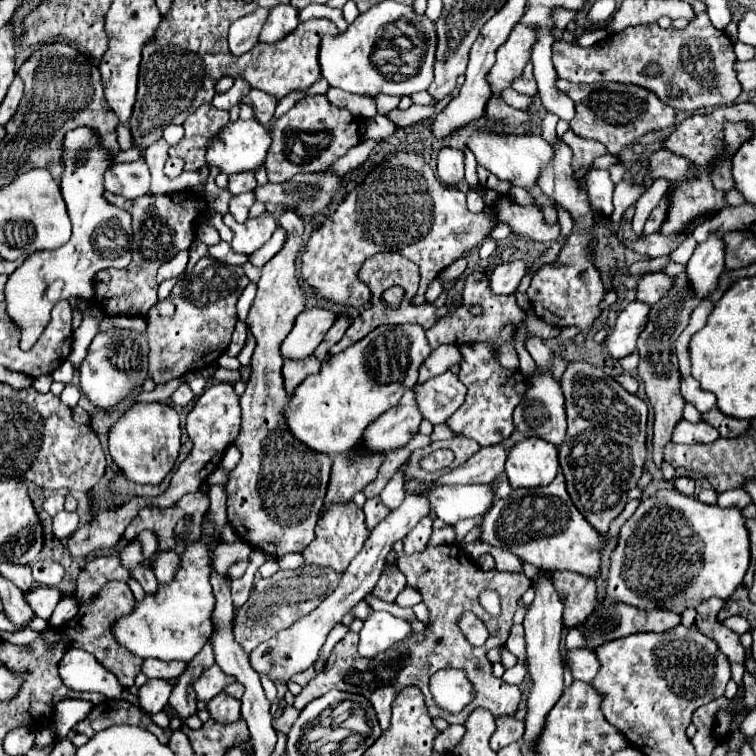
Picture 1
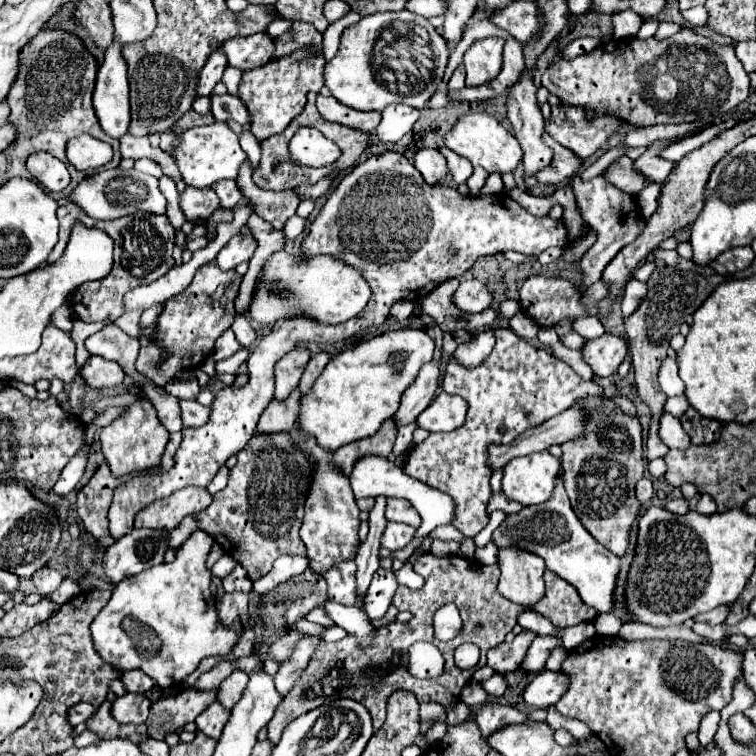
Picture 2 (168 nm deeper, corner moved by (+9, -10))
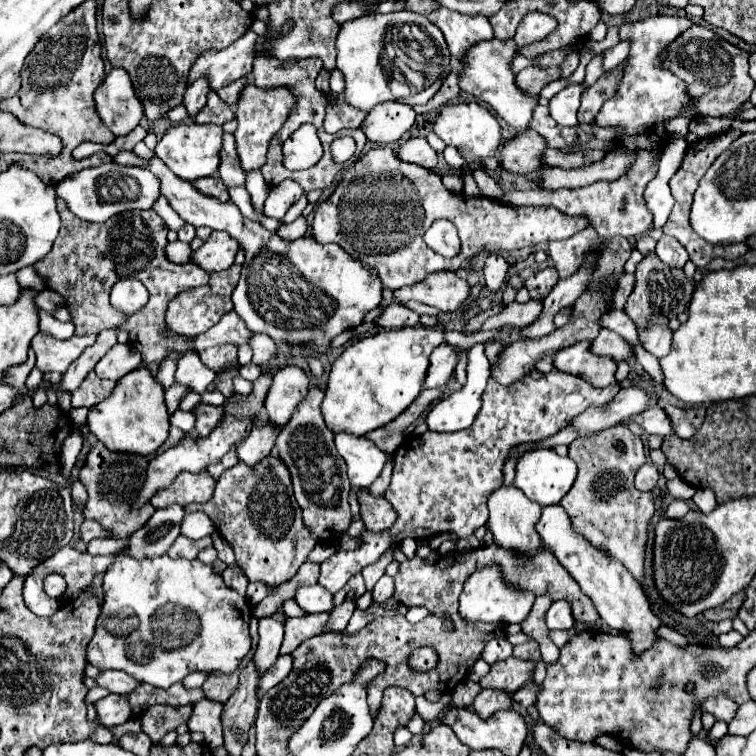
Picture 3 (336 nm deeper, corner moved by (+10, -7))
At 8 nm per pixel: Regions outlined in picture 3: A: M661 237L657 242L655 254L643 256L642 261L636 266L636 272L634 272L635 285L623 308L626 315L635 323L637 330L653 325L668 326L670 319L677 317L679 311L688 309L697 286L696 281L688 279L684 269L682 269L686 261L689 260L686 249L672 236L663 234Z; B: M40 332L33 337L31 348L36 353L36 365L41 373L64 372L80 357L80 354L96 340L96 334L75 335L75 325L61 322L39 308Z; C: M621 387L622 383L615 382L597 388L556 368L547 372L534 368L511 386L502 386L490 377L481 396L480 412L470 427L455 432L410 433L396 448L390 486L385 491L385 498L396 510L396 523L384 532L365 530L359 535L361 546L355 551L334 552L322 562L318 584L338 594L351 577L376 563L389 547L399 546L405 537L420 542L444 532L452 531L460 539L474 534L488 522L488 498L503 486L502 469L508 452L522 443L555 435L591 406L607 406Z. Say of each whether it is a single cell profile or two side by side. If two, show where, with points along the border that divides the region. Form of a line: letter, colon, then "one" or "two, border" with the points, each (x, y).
A: two, border (655, 253), (661, 261), (672, 267), (681, 268)
B: two, border (39, 332), (47, 332), (55, 338), (64, 340), (71, 337), (74, 333)
C: one

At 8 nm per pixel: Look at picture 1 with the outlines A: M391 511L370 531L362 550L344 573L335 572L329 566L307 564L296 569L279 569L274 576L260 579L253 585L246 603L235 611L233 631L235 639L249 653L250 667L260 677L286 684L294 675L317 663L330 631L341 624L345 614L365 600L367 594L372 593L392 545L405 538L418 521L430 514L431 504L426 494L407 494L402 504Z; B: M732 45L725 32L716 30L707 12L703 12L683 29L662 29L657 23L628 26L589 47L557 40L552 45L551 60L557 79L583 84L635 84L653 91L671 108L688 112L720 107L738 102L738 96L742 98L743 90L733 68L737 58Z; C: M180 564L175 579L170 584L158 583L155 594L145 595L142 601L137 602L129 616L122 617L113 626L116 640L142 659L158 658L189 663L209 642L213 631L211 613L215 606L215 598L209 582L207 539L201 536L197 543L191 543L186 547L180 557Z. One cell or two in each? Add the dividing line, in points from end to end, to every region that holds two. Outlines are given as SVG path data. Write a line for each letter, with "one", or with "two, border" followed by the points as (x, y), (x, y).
A: two, border (341, 573), (333, 590), (316, 607), (296, 619), (288, 627), (279, 629), (248, 652)
B: one
C: one

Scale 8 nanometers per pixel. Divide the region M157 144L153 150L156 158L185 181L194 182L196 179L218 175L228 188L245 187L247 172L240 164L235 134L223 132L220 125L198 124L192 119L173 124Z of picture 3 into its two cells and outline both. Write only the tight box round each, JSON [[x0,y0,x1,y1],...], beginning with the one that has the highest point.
[[153,119,223,182],[218,132,247,188]]

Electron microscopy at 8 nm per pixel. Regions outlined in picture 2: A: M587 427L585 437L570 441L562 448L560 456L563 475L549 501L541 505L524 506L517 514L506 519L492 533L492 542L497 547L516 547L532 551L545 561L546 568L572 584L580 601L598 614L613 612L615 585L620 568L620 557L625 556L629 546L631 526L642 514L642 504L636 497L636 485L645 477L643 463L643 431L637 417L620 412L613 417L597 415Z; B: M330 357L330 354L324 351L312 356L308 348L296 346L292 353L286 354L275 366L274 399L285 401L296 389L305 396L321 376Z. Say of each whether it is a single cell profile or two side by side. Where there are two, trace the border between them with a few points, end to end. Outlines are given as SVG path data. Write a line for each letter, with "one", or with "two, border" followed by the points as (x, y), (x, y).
A: two, border (560, 480), (571, 509), (580, 521), (580, 524), (592, 537), (619, 557)
B: two, border (312, 356), (304, 367), (298, 381), (298, 388)

